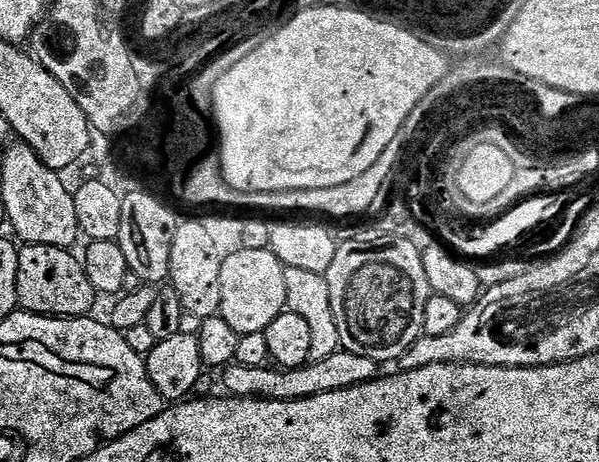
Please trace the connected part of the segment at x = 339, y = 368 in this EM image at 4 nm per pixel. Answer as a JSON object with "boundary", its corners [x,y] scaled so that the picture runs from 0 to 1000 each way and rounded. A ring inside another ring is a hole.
{"boundary":[[[566,753],[563,764],[548,768],[548,777],[506,786],[492,799],[417,794],[386,786],[376,792],[376,848],[387,859],[422,859],[439,868],[499,868],[528,855],[548,855],[554,846],[574,846],[596,833],[611,833],[634,814],[633,784],[614,777],[614,768],[588,768],[588,760]]]}

